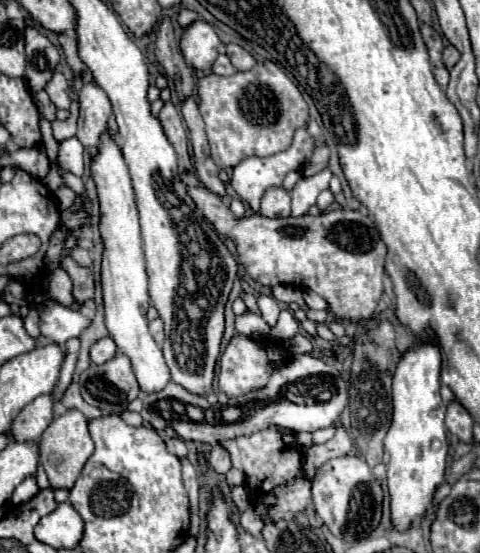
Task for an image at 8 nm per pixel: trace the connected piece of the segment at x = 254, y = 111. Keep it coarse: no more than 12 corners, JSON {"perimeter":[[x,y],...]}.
{"perimeter":[[269,60],[207,74],[197,94],[211,156],[231,170],[283,152],[307,102]]}

